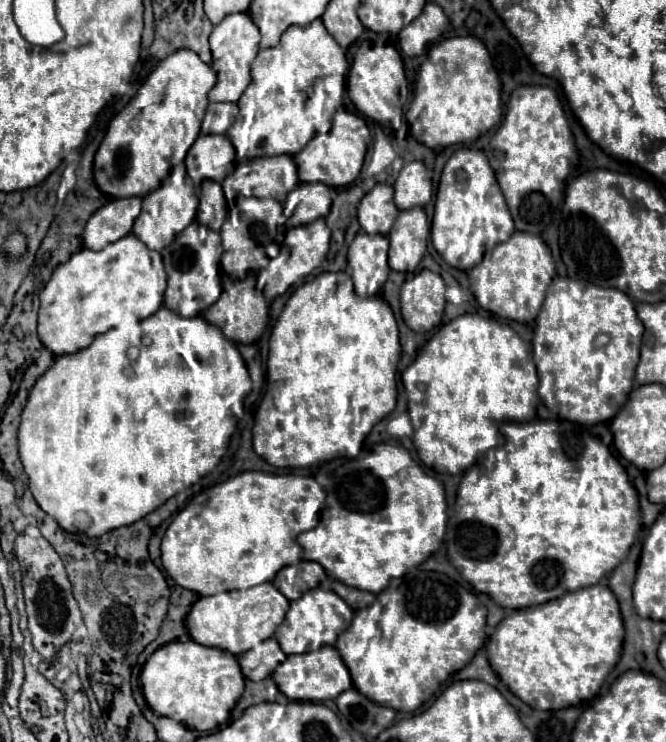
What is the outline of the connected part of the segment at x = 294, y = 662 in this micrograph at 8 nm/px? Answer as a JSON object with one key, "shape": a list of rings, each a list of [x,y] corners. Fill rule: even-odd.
{"shape":[[[324,645],[316,651],[300,653],[300,655],[288,655],[284,663],[280,663],[272,675],[278,689],[290,699],[290,701],[324,701],[334,699],[342,691],[352,687],[350,673],[346,665],[342,663],[342,657],[332,645]]]}

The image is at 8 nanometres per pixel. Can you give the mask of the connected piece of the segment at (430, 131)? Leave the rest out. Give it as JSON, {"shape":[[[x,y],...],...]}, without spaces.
{"shape":[[[450,37],[442,43],[435,43],[427,52],[420,67],[414,87],[413,100],[405,119],[410,123],[412,135],[428,147],[448,147],[454,143],[464,143],[476,139],[478,135],[490,131],[502,120],[501,83],[492,59],[478,37]]]}

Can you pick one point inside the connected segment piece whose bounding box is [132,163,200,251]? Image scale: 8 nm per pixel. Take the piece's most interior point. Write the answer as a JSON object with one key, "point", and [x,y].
{"point":[170,209]}

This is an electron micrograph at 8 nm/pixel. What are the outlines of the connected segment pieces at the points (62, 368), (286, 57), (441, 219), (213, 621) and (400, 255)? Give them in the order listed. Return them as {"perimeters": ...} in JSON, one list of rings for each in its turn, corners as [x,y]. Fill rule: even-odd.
{"perimeters":[[[[160,307],[152,317],[140,321],[140,325],[142,329],[138,333],[124,333],[122,329],[110,329],[108,333],[98,335],[92,341],[92,345],[82,351],[68,353],[68,355],[54,355],[54,365],[50,367],[50,371],[46,371],[46,375],[42,375],[38,383],[34,383],[34,387],[30,389],[30,395],[24,407],[26,415],[22,411],[22,421],[18,429],[18,451],[20,451],[20,461],[24,465],[24,471],[28,475],[28,487],[36,503],[40,505],[40,509],[50,517],[54,517],[58,525],[70,533],[86,533],[88,537],[98,537],[112,529],[130,525],[146,517],[154,509],[158,509],[176,493],[198,483],[204,475],[208,475],[219,464],[222,455],[228,449],[230,435],[234,433],[236,418],[239,421],[244,415],[244,399],[252,389],[252,381],[240,353],[222,335],[218,327],[204,321],[203,317],[190,317],[190,319],[180,317],[178,313],[172,313],[166,307]],[[146,337],[150,339],[150,345],[144,343]]],[[[322,19],[284,31],[280,47],[260,49],[252,63],[252,81],[238,101],[240,119],[228,129],[236,159],[296,155],[316,133],[330,129],[330,119],[343,104],[348,61],[342,47],[326,31]]],[[[458,149],[444,165],[432,219],[432,245],[442,259],[456,269],[468,271],[482,261],[488,249],[506,241],[516,231],[496,175],[484,151]]],[[[266,581],[250,589],[224,591],[218,595],[200,597],[186,617],[186,627],[196,643],[238,655],[252,649],[260,641],[270,639],[278,625],[284,621],[286,611],[288,599],[274,587],[272,581]]],[[[412,207],[410,211],[400,211],[388,239],[388,265],[394,271],[414,273],[424,257],[428,245],[430,225],[422,207]]]]}

